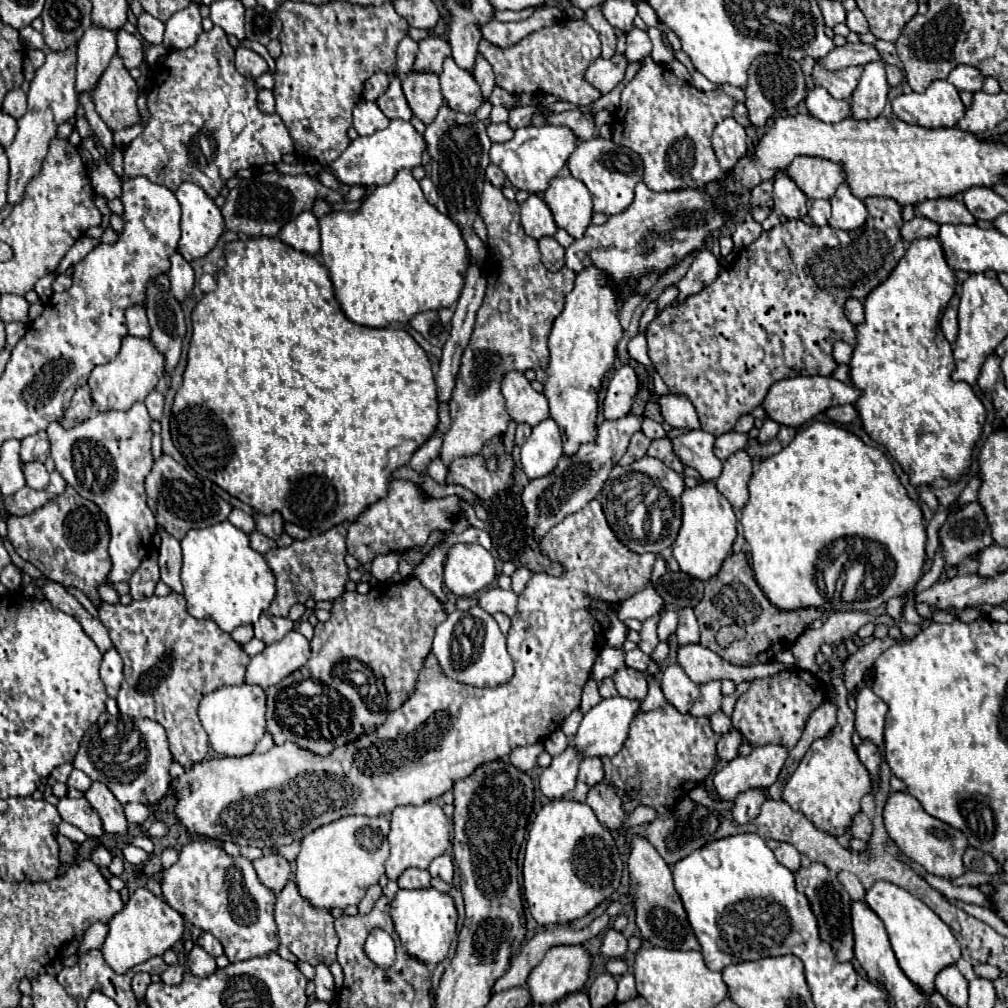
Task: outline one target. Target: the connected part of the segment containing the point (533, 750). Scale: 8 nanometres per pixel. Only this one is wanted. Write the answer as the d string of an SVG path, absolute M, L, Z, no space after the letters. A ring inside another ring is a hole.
M534 744L534 746L526 746L524 750L526 750L524 754L522 754L520 750L516 750L518 754L512 754L512 756L510 756L510 762L512 762L518 770L528 772L528 770L534 766L538 754L544 750L544 746L542 746L542 744Z

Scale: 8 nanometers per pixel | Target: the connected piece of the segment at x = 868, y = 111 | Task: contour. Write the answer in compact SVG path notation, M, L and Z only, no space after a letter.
M870 62L864 66L864 74L850 98L850 118L852 120L872 120L878 118L888 100L888 82L884 74L884 62Z

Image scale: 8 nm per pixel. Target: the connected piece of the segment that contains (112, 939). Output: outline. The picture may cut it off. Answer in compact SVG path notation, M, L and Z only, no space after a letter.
M138 888L124 904L124 910L118 912L108 922L108 926L110 932L102 944L102 954L108 966L118 974L128 972L132 966L142 964L154 956L162 956L184 934L182 916L176 910L172 910L162 898L154 896L148 888Z

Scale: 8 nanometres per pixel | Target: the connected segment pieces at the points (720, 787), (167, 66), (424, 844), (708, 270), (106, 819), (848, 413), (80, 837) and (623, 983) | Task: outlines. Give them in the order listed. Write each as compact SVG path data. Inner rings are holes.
M782 744L752 746L748 756L736 756L714 776L714 788L722 800L732 800L736 792L748 790L748 786L768 788L776 782L788 748Z
M220 26L202 32L194 46L188 50L174 50L164 60L162 72L156 76L146 98L148 124L144 132L124 148L124 174L130 178L146 176L150 182L162 184L172 192L176 192L182 182L194 182L204 188L210 198L216 198L236 170L276 164L284 154L294 154L296 148L282 118L278 114L260 112L256 96L256 82L244 78L234 68L234 48L230 46L226 32Z
M426 802L422 806L398 806L390 818L390 856L386 860L386 876L398 880L398 876L410 868L428 868L428 864L444 854L450 846L450 820L444 816L442 808L436 802Z
M702 248L702 250L694 252L692 266L688 268L686 276L678 282L678 288L680 288L678 300L684 300L692 294L698 294L704 286L712 284L718 276L718 270L720 270L718 260L708 248Z
M92 782L90 790L84 794L90 806L96 810L96 814L102 820L104 832L112 834L126 834L128 822L122 812L122 804L116 800L116 796L108 790L106 784L102 782Z
M844 404L844 406L832 406L824 412L832 422L838 422L838 424L848 424L852 422L858 414L856 414L856 408L854 404Z
M60 822L60 826L58 826L58 832L60 832L60 834L64 834L66 838L70 838L72 842L78 842L78 844L82 844L82 842L86 840L86 834L84 834L82 830L78 830L76 826L68 824L68 822Z
M626 972L626 974L618 976L616 980L618 980L618 992L616 992L616 1000L618 1002L626 1002L628 998L636 996L636 986L634 986L632 972Z

